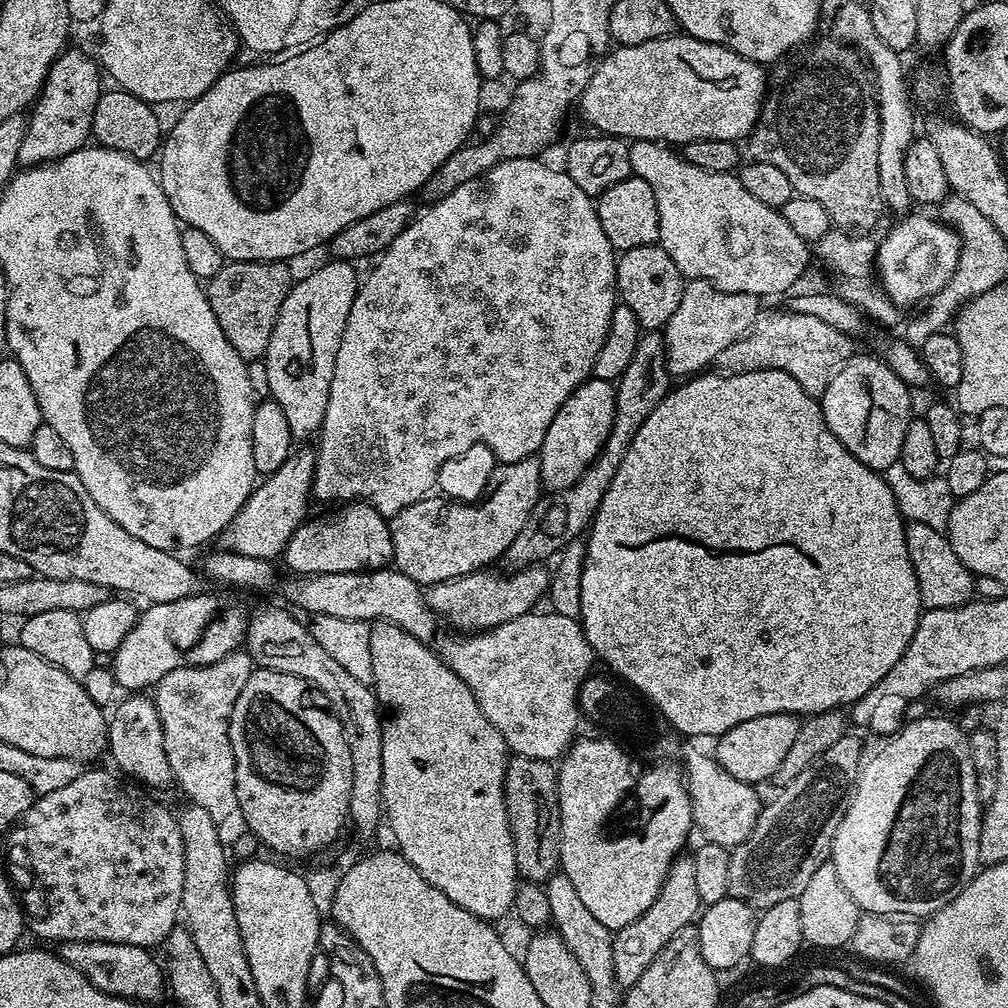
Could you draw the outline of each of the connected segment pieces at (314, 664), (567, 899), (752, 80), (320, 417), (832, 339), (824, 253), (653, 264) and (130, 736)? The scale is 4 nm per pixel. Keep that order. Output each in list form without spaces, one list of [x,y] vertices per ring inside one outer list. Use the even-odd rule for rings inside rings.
[[[260,608],[255,613],[254,611],[248,617],[248,631],[246,633],[246,651],[249,656],[252,657],[253,665],[261,668],[269,668],[270,670],[278,670],[282,674],[294,674],[298,678],[302,678],[306,682],[310,682],[318,690],[322,690],[322,694],[328,700],[329,706],[332,708],[332,712],[339,718],[341,724],[344,725],[344,737],[346,738],[346,746],[350,746],[350,758],[352,759],[352,765],[354,766],[354,778],[352,779],[352,789],[350,790],[350,802],[348,803],[348,820],[356,827],[356,832],[362,839],[368,840],[375,834],[379,828],[382,828],[382,817],[385,815],[384,811],[384,795],[380,787],[382,786],[382,713],[376,702],[376,694],[372,691],[369,685],[358,682],[358,678],[352,677],[348,671],[334,658],[330,658],[330,654],[326,654],[326,650],[322,650],[322,646],[318,646],[318,638],[315,631],[310,627],[307,628],[300,620],[295,620],[290,613],[284,608]]]
[[[557,874],[549,878],[547,884],[543,885],[546,890],[546,899],[550,901],[550,914],[554,925],[555,935],[562,938],[562,942],[578,958],[578,962],[584,970],[586,976],[590,978],[593,997],[604,1000],[612,1000],[618,996],[618,985],[614,974],[614,950],[612,949],[613,929],[602,926],[590,910],[586,910],[586,905],[582,903],[582,897],[578,890],[574,890],[574,882],[563,874]]]
[[[673,34],[641,44],[613,47],[580,95],[578,112],[580,108],[585,122],[593,124],[597,133],[618,136],[625,142],[655,140],[669,146],[683,146],[695,140],[740,142],[755,126],[765,95],[766,72],[755,60],[748,60],[721,44],[702,42],[687,34]]]
[[[335,258],[329,261],[293,283],[282,302],[278,322],[274,322],[268,351],[262,357],[271,399],[282,406],[282,414],[286,414],[286,423],[296,442],[307,441],[304,440],[307,436],[315,437],[326,418],[334,362],[358,287],[358,275],[349,261]]]
[[[764,310],[748,327],[747,334],[741,340],[734,341],[724,352],[722,364],[728,367],[725,369],[737,372],[753,372],[771,368],[782,370],[786,374],[790,374],[790,378],[798,378],[798,382],[804,387],[806,394],[819,398],[824,395],[826,386],[830,386],[830,382],[834,382],[834,374],[838,374],[838,370],[842,370],[842,366],[846,366],[852,359],[854,355],[852,340],[853,337],[849,333],[834,330],[834,326],[826,326],[826,322],[822,322],[822,318],[810,318],[810,314],[798,314],[791,310],[785,310],[785,312]]]
[[[887,215],[880,216],[874,227],[865,234],[853,234],[848,230],[833,230],[817,240],[814,245],[814,256],[821,260],[834,275],[840,276],[839,295],[856,305],[865,317],[877,320],[880,324],[892,324],[899,318],[901,309],[888,298],[888,293],[879,287],[874,279],[876,251],[892,227]]]
[[[659,243],[646,246],[634,246],[634,250],[619,253],[616,262],[616,290],[619,299],[630,310],[634,310],[634,318],[641,329],[660,330],[670,322],[670,314],[678,310],[678,302],[682,302],[686,277],[674,266],[674,258],[666,254]]]
[[[128,694],[124,701],[116,708],[116,713],[111,713],[108,720],[108,747],[107,755],[112,755],[112,760],[121,768],[129,781],[148,788],[164,788],[173,783],[170,762],[166,758],[164,739],[162,738],[162,722],[158,718],[155,699],[148,700],[144,694]]]

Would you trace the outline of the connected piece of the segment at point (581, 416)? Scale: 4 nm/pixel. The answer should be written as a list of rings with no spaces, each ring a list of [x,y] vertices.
[[[584,380],[558,406],[558,414],[554,414],[554,422],[546,430],[546,438],[538,453],[540,461],[540,478],[545,489],[559,490],[569,488],[602,450],[606,438],[610,434],[610,426],[616,413],[616,390],[611,380]]]

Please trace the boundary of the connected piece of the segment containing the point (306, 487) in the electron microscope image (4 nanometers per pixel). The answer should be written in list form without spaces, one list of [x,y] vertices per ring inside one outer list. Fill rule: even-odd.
[[[300,446],[293,450],[274,470],[271,476],[263,477],[248,496],[248,501],[238,510],[231,524],[222,533],[223,547],[229,552],[259,560],[275,561],[284,547],[304,523],[308,512],[308,500],[312,496],[312,483],[316,469],[316,448]]]

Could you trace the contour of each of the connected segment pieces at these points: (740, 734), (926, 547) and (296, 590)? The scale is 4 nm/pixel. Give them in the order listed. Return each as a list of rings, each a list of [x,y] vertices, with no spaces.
[[[789,712],[762,714],[762,718],[750,718],[746,722],[738,722],[738,726],[726,730],[715,741],[714,758],[722,766],[722,770],[726,770],[726,774],[734,774],[734,778],[742,782],[760,786],[763,780],[771,781],[778,766],[782,766],[782,758],[786,758],[790,746],[794,746],[800,722],[801,717],[791,716]]]
[[[913,519],[906,528],[906,546],[910,562],[916,568],[916,581],[920,587],[920,603],[925,609],[957,608],[973,599],[974,574],[964,565],[962,558],[954,554],[947,535],[941,529],[924,525]]]
[[[392,566],[367,572],[317,572],[300,579],[292,578],[288,584],[288,596],[302,611],[313,612],[313,617],[365,622],[385,620],[425,642],[431,641],[432,631],[438,625],[437,617],[424,601],[421,585]]]

